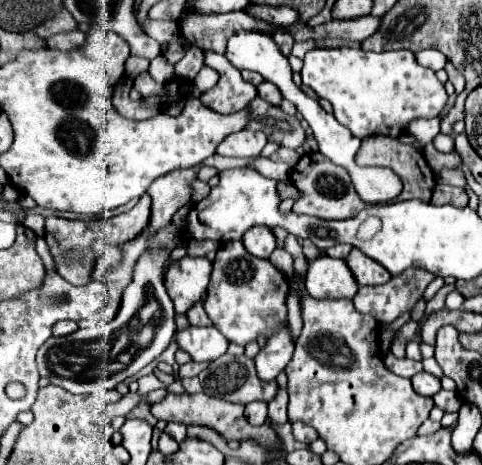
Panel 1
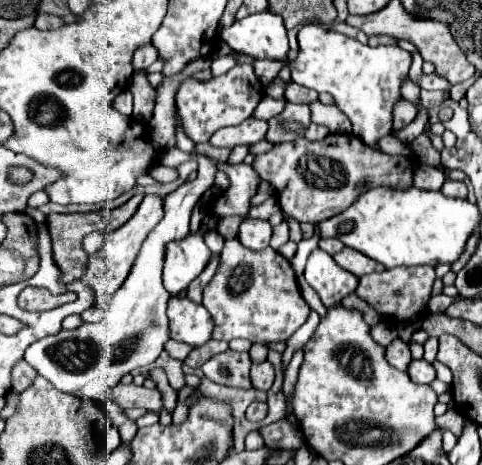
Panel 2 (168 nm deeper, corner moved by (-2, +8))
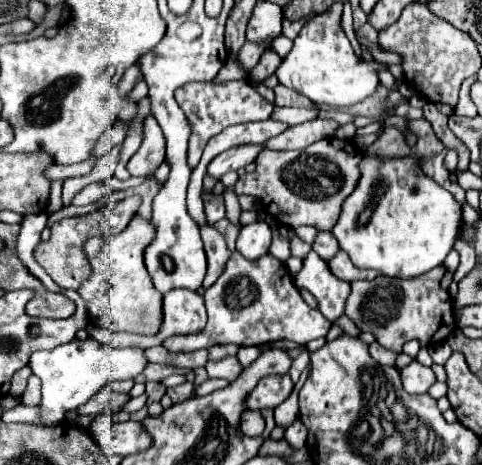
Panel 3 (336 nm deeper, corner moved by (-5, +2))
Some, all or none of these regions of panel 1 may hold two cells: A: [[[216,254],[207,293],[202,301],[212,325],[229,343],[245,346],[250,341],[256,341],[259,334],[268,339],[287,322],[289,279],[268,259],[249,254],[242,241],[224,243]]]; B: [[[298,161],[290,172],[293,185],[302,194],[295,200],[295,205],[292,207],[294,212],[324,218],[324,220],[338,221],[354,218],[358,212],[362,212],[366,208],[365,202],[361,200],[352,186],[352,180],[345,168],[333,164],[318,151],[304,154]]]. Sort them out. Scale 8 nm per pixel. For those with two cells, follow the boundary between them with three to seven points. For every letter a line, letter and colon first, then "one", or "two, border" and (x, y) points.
A: one
B: one

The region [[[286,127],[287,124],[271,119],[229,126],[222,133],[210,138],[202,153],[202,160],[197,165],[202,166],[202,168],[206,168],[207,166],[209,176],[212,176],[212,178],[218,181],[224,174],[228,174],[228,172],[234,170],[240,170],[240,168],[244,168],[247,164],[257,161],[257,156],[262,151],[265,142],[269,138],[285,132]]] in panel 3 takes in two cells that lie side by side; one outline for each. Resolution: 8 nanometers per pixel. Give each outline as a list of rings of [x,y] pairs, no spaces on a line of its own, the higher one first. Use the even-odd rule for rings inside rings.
[[[271,119],[229,126],[222,133],[210,138],[202,153],[202,160],[197,165],[206,168],[215,156],[237,146],[245,144],[264,146],[269,138],[285,132],[286,127],[287,124]]]
[[[263,145],[237,146],[221,152],[220,155],[215,156],[207,166],[207,173],[215,180],[220,180],[224,174],[234,170],[240,170],[247,164],[257,161],[259,152],[262,151]]]

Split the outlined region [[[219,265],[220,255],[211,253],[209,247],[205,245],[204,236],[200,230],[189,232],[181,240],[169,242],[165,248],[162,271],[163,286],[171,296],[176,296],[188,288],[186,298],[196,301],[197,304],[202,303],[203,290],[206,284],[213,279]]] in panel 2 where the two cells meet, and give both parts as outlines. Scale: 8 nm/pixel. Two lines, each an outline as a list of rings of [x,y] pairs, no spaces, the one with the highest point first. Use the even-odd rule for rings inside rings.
[[[198,229],[189,232],[181,240],[171,241],[164,252],[162,282],[165,290],[176,296],[203,272],[211,258],[211,250],[205,245],[204,236]]]
[[[212,254],[203,272],[193,280],[192,284],[189,284],[188,289],[186,290],[186,298],[196,301],[197,304],[202,303],[203,290],[205,289],[206,284],[209,284],[210,280],[213,279],[214,274],[216,274],[219,269],[219,265],[220,255]]]

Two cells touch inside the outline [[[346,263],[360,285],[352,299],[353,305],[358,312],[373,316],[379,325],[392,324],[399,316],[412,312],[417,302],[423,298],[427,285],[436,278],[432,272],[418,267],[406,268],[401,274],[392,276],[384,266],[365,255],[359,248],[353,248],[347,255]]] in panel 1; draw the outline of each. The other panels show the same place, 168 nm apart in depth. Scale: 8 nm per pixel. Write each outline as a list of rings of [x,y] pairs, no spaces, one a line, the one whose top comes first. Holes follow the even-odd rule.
[[[353,248],[353,251],[347,255],[346,263],[360,286],[381,285],[392,278],[384,266],[365,255],[359,248]]]
[[[406,268],[401,274],[392,276],[385,284],[360,286],[352,302],[358,312],[370,314],[379,325],[392,324],[399,316],[412,312],[417,302],[423,298],[427,285],[435,278],[435,274],[424,268]]]

